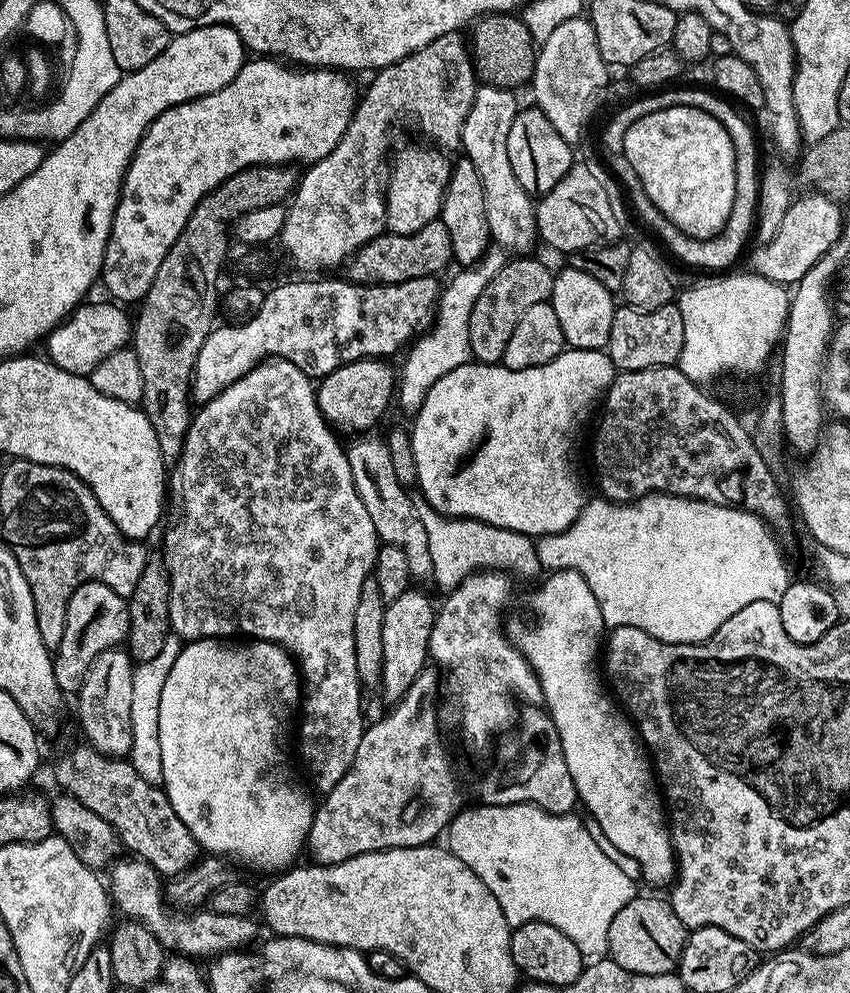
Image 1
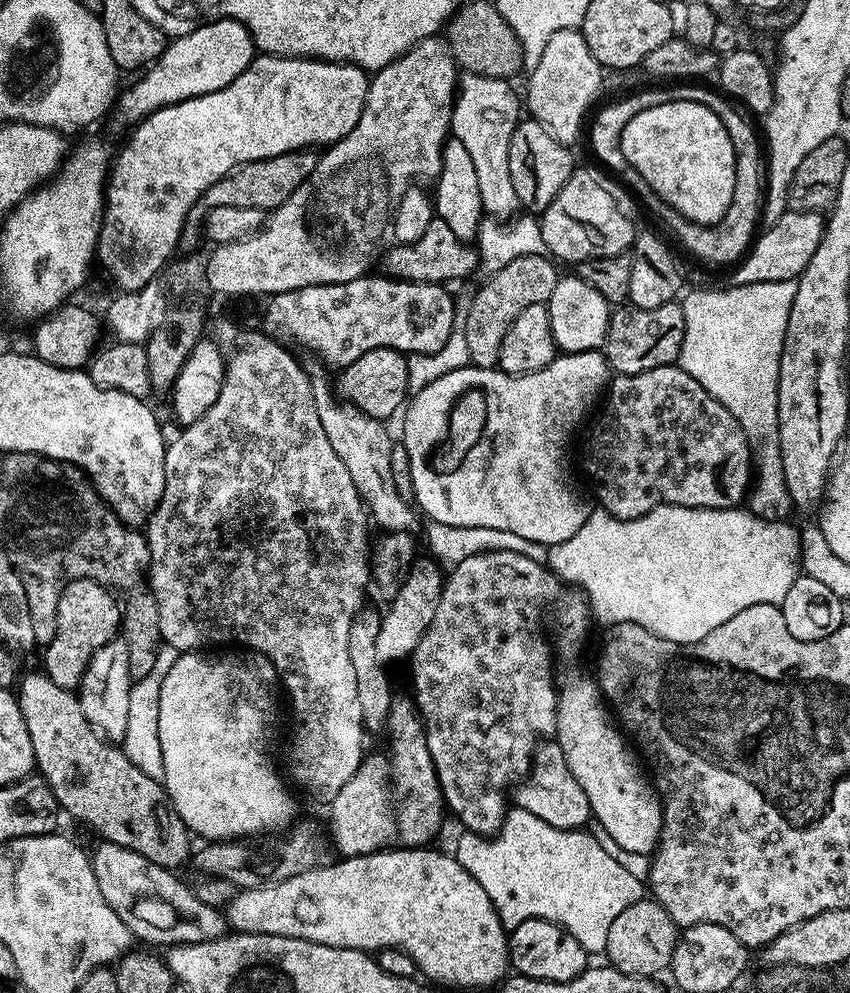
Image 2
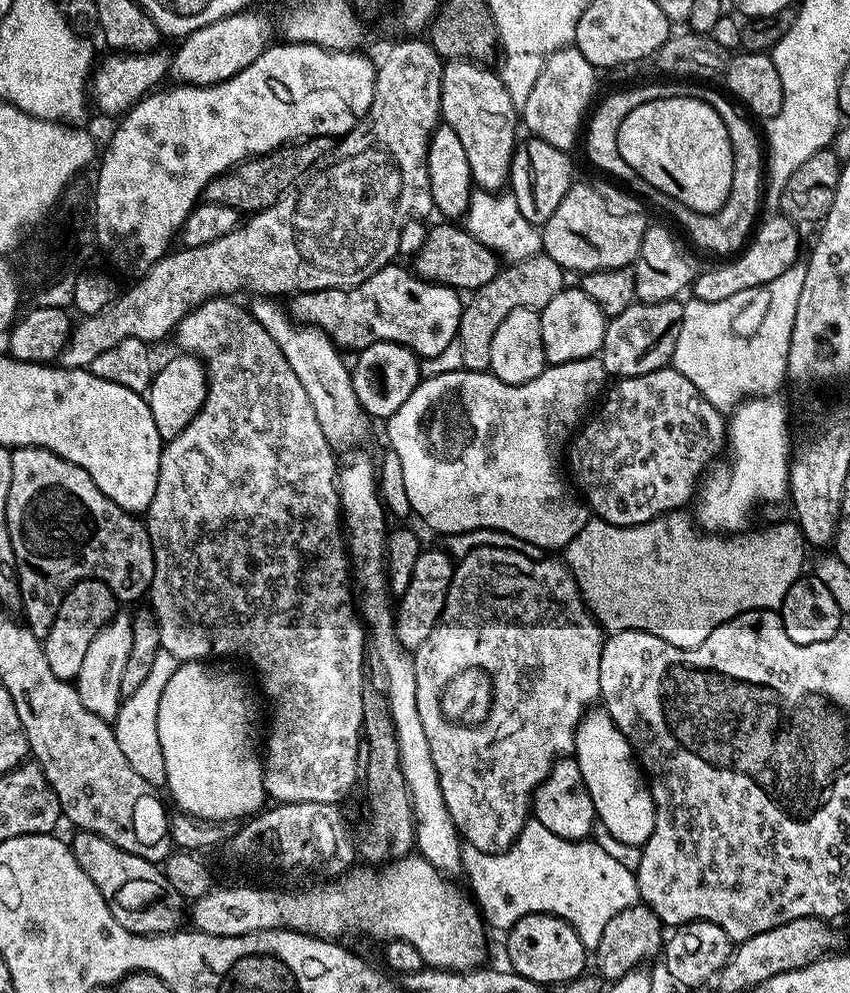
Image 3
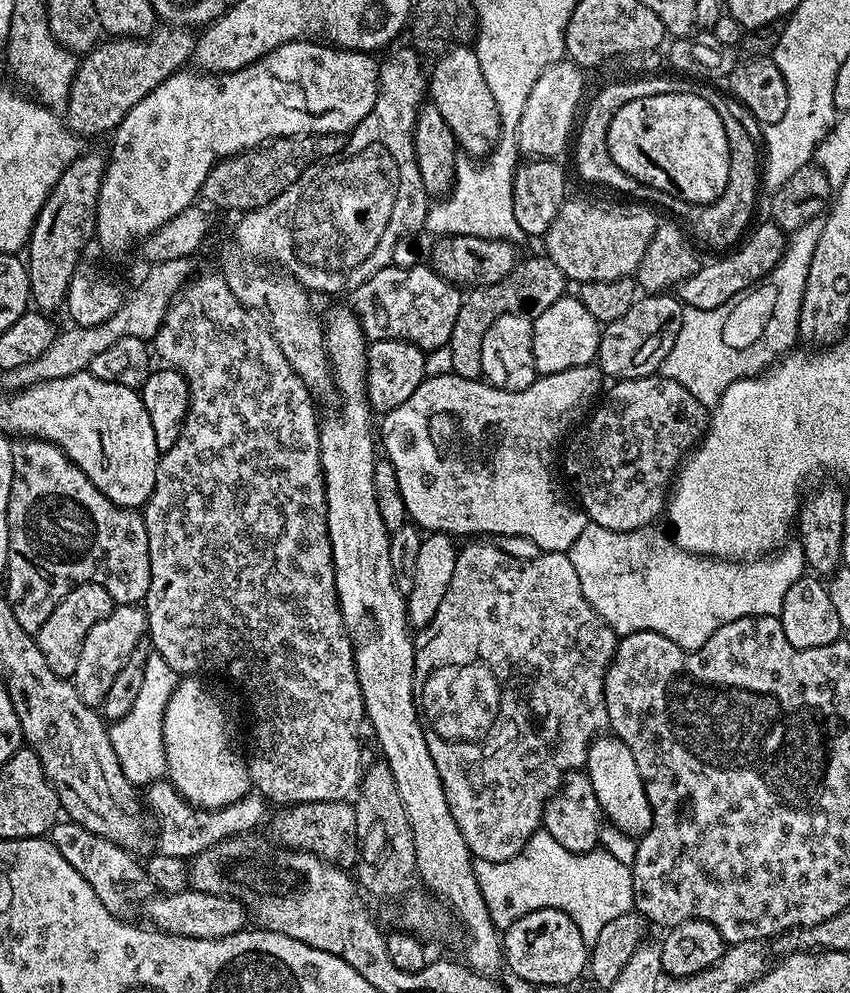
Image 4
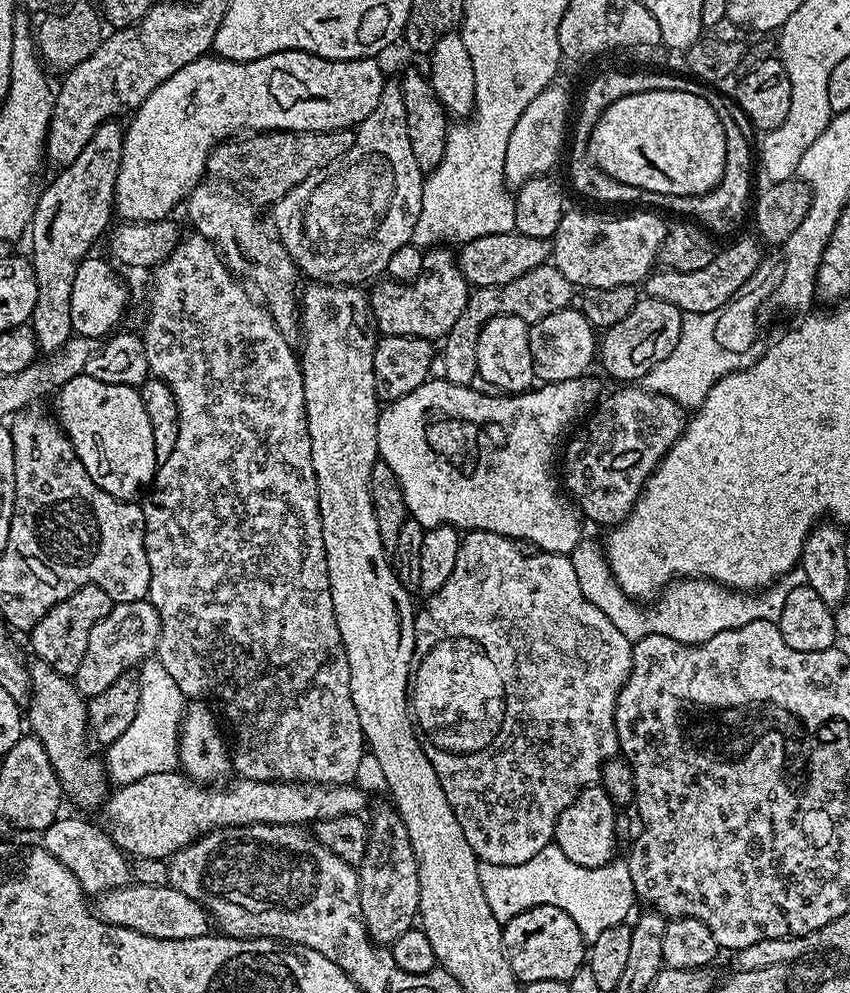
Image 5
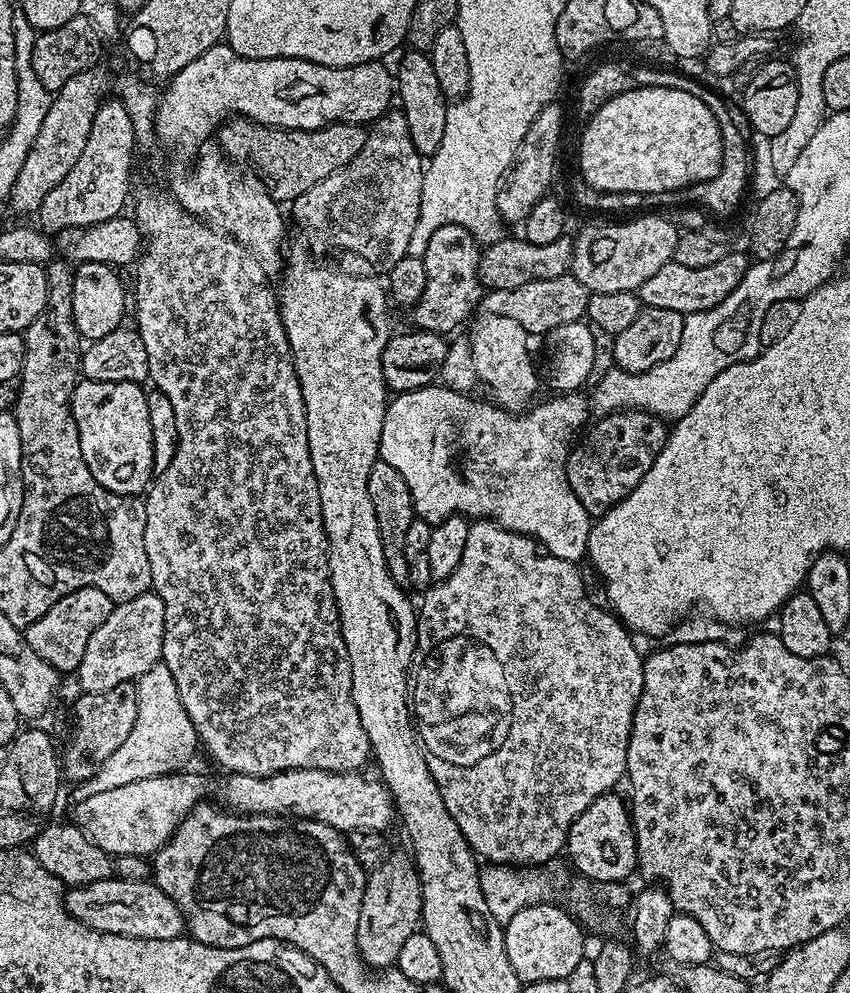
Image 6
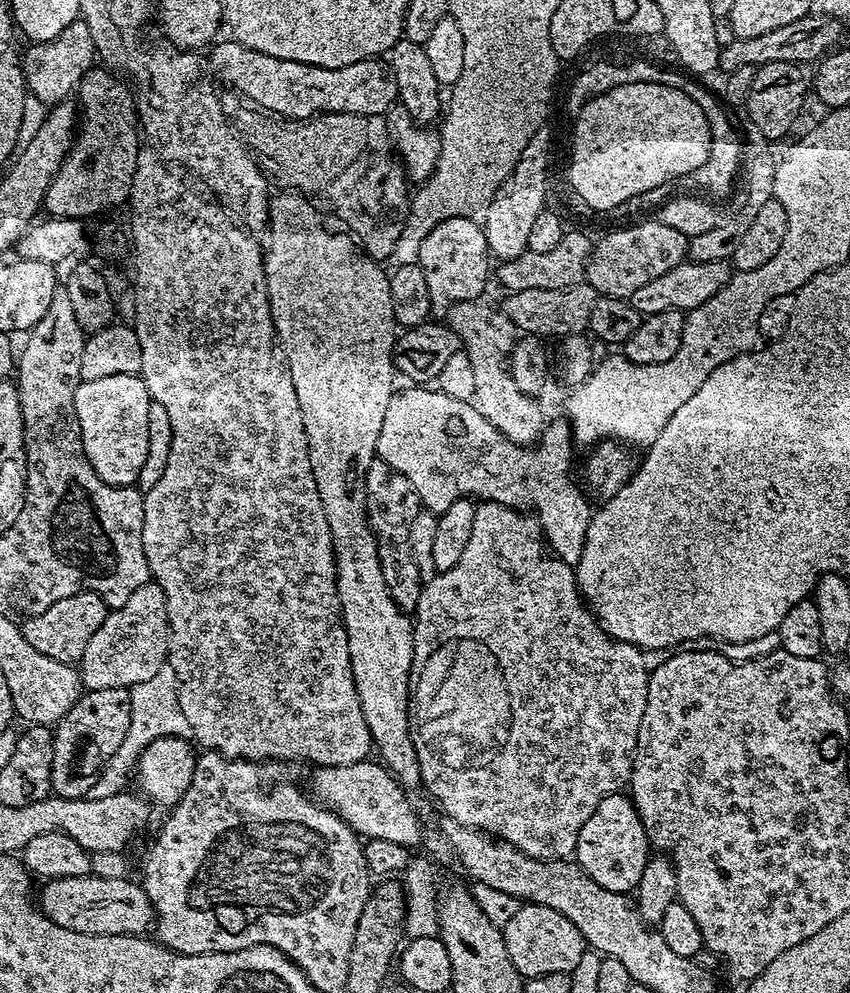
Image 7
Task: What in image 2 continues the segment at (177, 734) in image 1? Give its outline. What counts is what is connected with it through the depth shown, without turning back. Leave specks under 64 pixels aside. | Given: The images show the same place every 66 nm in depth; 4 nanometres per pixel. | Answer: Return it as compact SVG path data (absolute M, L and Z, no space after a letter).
M193 650L193 651L191 651L191 652L182 652L182 653L179 653L179 655L177 655L177 657L176 657L176 661L175 661L175 662L174 662L174 666L170 666L170 674L166 674L166 678L165 678L165 679L164 679L164 681L163 681L163 682L162 682L162 694L161 694L161 695L160 695L160 697L159 697L159 698L158 698L158 738L159 738L159 739L160 739L160 741L161 741L161 742L162 742L162 762L163 762L163 763L164 763L164 779L163 779L163 781L162 781L162 783L163 783L163 785L164 785L164 791L165 791L165 792L167 792L167 794L168 794L168 797L170 797L170 798L171 798L171 800L172 800L172 805L173 805L173 806L174 806L174 810L175 810L175 811L176 811L176 812L177 812L177 814L179 814L179 815L180 815L180 817L181 817L181 818L182 818L182 822L183 822L183 823L184 823L184 825L186 825L186 826L187 826L187 827L188 827L188 831L189 831L189 833L192 833L192 834L195 834L195 835L196 835L196 832L197 832L197 834L198 834L198 835L200 835L200 836L205 836L205 837L204 837L204 838L203 838L203 839L204 839L204 840L205 840L205 841L208 841L208 842L215 842L215 841L218 841L218 840L239 840L239 839L241 839L241 838L255 838L255 837L257 837L257 836L263 836L263 835L265 835L265 834L275 834L275 833L277 833L277 832L279 832L279 831L281 831L281 830L283 830L283 829L285 829L285 828L287 828L287 827L288 827L288 825L289 825L289 824L291 824L291 823L293 823L293 821L295 821L295 820L296 820L296 819L297 819L297 816L298 816L298 813L296 813L296 800L295 800L295 798L294 798L294 797L292 797L292 792L293 792L293 789L292 789L292 788L291 788L291 787L289 787L289 785L288 785L288 784L287 784L287 783L286 783L286 780L285 780L285 777L284 777L284 776L283 776L283 775L282 775L282 772L281 772L281 776L282 776L282 777L280 777L280 772L279 772L279 770L278 770L278 769L276 769L276 760L275 760L275 758L274 758L274 757L272 757L272 739L274 739L274 738L275 738L275 736L276 736L276 719L278 719L278 718L279 718L279 716L280 716L280 700L281 700L281 704L282 704L282 680L281 680L281 677L280 677L280 676L279 676L279 675L278 675L278 673L277 673L277 671L276 671L276 668L275 668L275 666L274 666L274 665L272 665L272 662L271 662L271 660L269 660L269 659L268 659L268 657L266 657L266 656L263 656L263 654L261 654L261 652L254 652L254 651L251 651L251 650Z

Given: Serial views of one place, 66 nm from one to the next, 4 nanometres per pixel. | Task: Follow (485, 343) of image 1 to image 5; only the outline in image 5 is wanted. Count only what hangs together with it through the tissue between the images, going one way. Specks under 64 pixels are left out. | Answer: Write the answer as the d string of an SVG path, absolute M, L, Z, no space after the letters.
M551 263L538 266L522 278L514 278L506 286L494 286L493 288L477 288L468 297L466 310L462 310L458 322L450 326L447 336L443 337L444 361L443 379L455 384L471 385L478 377L478 356L477 346L480 331L490 322L494 316L517 316L522 318L529 326L538 323L540 319L547 315L554 314L555 311L569 307L573 303L572 292L574 285Z

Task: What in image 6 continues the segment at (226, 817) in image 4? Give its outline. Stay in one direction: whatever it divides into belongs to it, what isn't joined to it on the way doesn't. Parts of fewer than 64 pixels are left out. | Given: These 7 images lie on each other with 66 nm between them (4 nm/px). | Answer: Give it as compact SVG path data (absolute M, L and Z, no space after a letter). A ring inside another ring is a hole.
M193 770L168 772L165 776L142 778L142 782L129 782L126 786L117 786L115 790L102 790L102 794L90 794L77 799L77 804L72 808L71 823L83 830L94 843L115 858L122 854L131 856L155 857L160 849L178 830L178 826L196 808L196 805L205 799L208 788L204 780ZM286 770L270 776L251 776L237 772L225 775L216 784L215 799L225 809L254 816L290 816L317 820L336 828L341 834L379 832L394 824L394 801L383 780L363 776L363 771Z

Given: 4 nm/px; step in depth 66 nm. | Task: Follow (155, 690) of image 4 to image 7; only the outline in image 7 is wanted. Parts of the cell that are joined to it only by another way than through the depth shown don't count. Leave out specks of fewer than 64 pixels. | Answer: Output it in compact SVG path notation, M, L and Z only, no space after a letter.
M163 667L154 674L154 678L146 678L146 682L138 682L130 689L130 730L126 730L126 738L122 738L122 746L114 750L110 762L102 770L98 782L89 790L87 799L110 798L110 794L118 794L129 787L128 779L133 779L137 771L140 755L158 739L167 736L179 738L191 737L190 722L186 722L186 714L182 714L182 706L178 702L176 675L170 667Z

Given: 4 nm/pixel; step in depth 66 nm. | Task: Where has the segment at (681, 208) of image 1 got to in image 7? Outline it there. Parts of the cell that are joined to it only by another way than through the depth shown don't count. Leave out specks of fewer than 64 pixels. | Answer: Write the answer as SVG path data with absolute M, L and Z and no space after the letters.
M634 82L620 84L606 94L585 102L575 113L576 125L572 128L572 161L568 164L568 180L576 196L588 208L596 212L608 212L620 208L628 199L654 190L680 176L698 170L708 158L708 145L712 143L710 126L702 106L694 98L686 98L682 90L674 90L665 84Z

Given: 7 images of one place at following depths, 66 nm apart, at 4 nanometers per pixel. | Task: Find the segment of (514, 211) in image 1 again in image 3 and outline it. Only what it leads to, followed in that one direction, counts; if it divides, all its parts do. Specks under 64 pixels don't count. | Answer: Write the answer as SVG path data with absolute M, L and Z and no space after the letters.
M449 60L440 79L440 115L458 134L470 162L473 185L482 192L496 192L508 176L512 151L517 146L518 106L513 103L499 75L474 60Z

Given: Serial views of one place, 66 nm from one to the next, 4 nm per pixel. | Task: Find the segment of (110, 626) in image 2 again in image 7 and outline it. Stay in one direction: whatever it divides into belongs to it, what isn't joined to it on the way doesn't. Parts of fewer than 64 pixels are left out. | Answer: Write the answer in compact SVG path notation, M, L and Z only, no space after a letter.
M79 592L70 598L62 598L62 602L54 602L50 610L42 610L42 614L29 616L23 621L24 637L34 650L46 654L46 658L54 658L54 662L62 662L73 666L79 665L82 654L86 654L86 645L98 631L98 626L106 622L110 609L108 603L93 592Z

